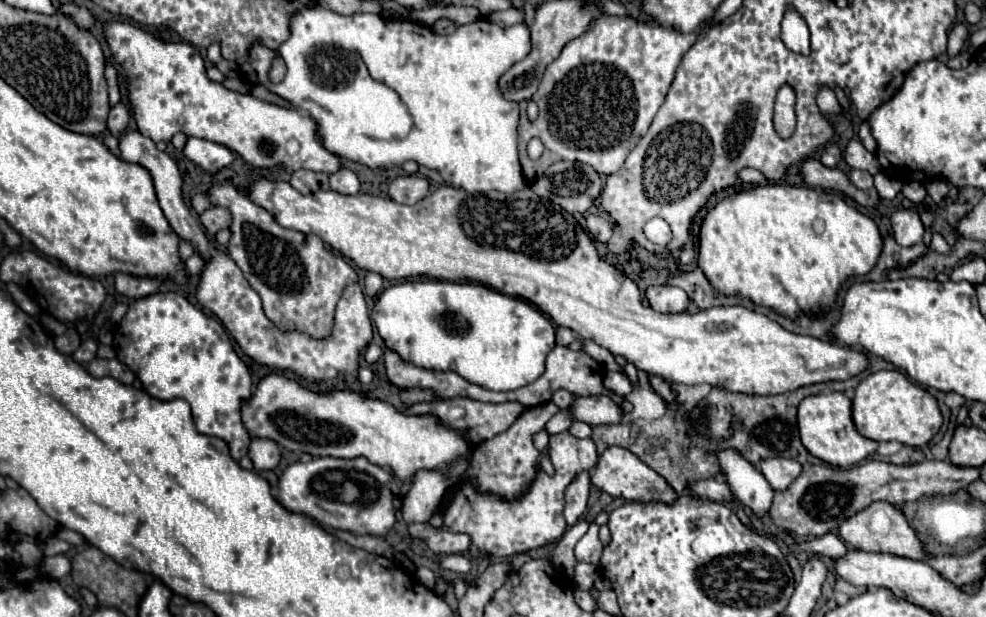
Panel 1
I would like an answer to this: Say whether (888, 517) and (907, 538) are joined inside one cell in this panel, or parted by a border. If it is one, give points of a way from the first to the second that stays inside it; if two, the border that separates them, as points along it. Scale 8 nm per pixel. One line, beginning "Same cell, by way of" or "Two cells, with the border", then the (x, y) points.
Same cell, by way of (900, 525)

